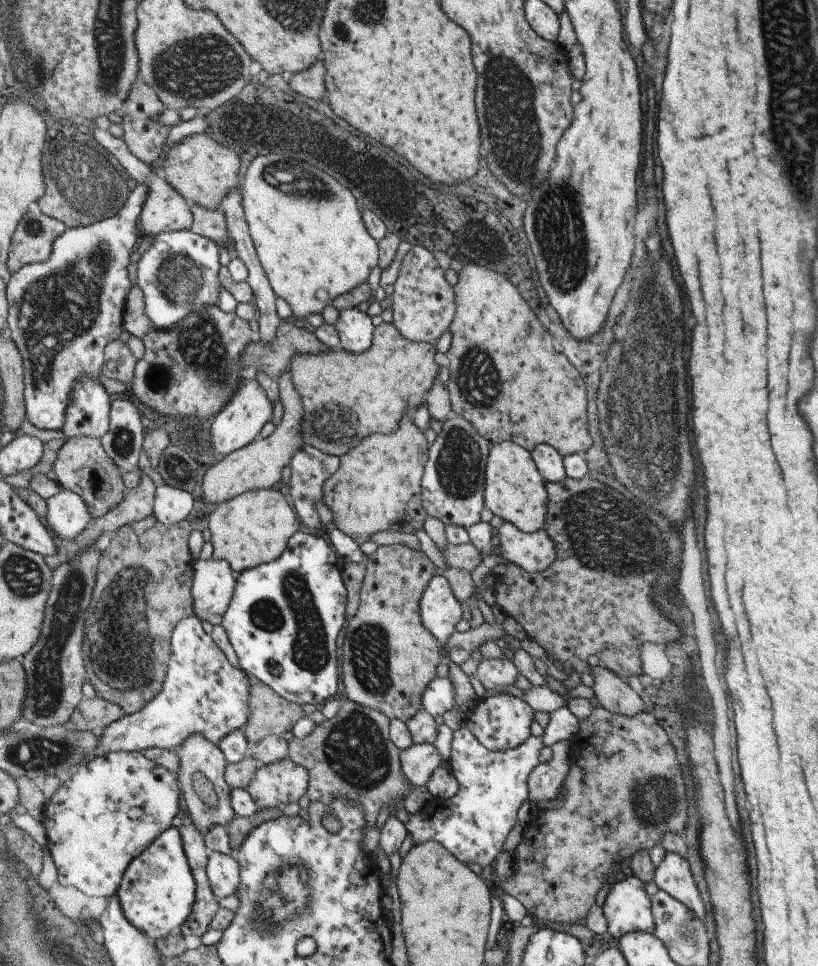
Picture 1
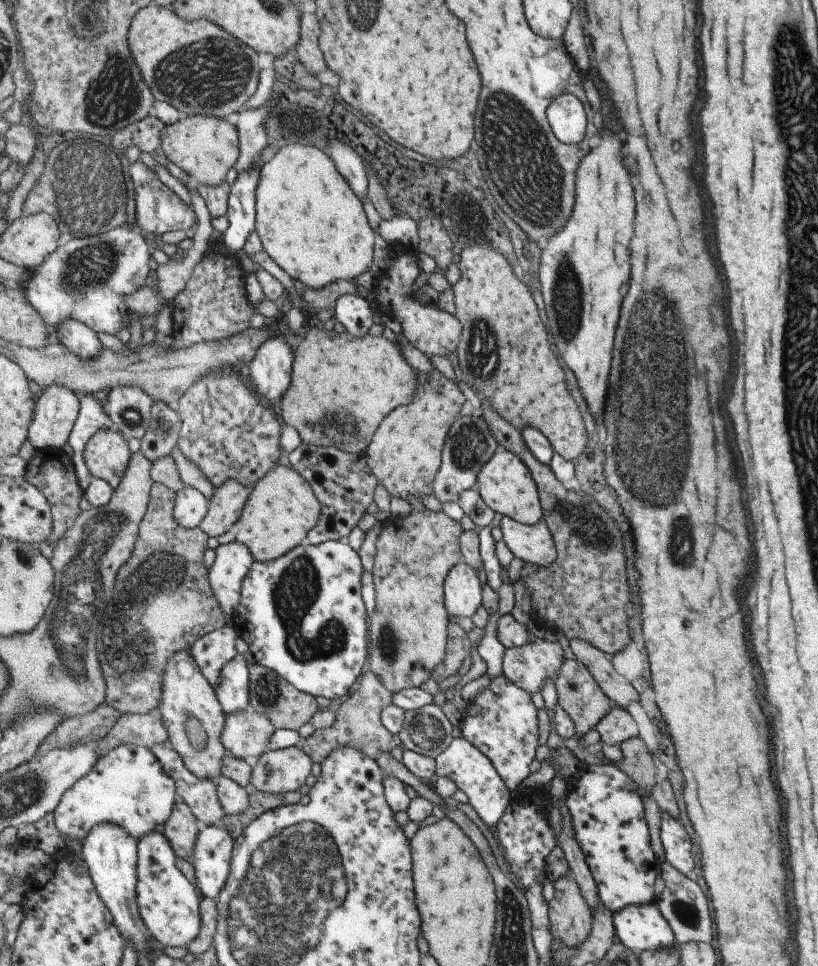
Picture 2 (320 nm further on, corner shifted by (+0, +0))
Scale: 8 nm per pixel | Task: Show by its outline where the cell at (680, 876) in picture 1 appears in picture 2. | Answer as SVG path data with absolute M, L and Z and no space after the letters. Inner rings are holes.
M660 812L659 834L663 847L664 860L681 874L687 876L687 872L695 866L691 856L691 844L687 838L687 832L679 824L679 820L669 816L667 812Z

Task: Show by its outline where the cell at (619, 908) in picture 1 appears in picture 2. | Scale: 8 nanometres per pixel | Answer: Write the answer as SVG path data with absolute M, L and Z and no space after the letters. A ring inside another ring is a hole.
M613 764L582 765L580 775L567 780L565 798L600 904L615 913L627 905L655 901L653 880L659 862L649 847L649 830L634 780Z

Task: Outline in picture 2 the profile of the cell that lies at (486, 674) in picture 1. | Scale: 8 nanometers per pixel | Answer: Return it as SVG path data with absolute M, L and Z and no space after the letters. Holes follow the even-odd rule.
M533 639L525 646L506 650L504 674L507 680L528 693L541 693L549 679L556 684L565 661L565 650L558 641Z

